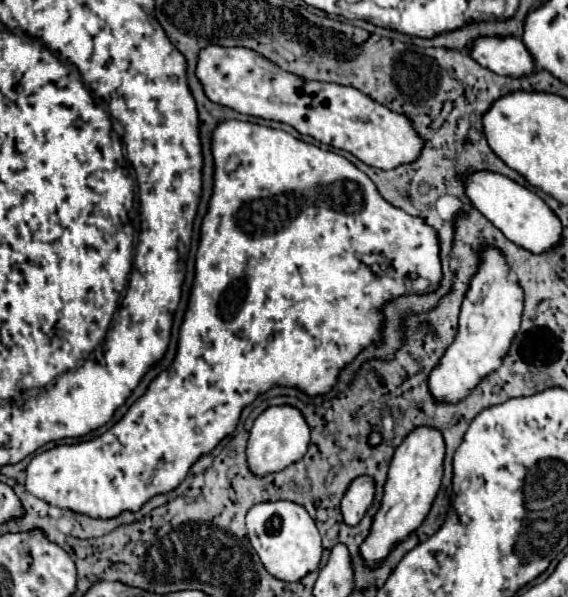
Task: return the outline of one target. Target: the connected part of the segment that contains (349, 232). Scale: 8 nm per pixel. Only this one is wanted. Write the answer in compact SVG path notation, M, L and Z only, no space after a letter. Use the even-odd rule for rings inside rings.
M240 120L218 122L212 132L210 144L212 144L212 156L214 156L214 188L212 188L206 216L200 226L196 272L194 272L194 282L190 288L188 308L184 312L184 320L182 320L180 334L178 334L176 358L164 372L160 372L150 382L148 390L126 410L122 420L116 422L108 432L104 432L102 436L96 436L92 440L78 442L78 444L58 444L42 454L36 454L30 460L30 464L26 468L26 484L24 486L30 494L34 494L36 498L42 498L44 502L48 502L52 506L82 512L82 514L88 514L90 518L114 518L122 510L130 510L130 512L140 510L140 506L146 500L150 500L154 494L164 494L164 492L170 492L172 488L176 488L184 480L190 466L202 454L210 454L224 436L232 434L236 430L242 408L248 406L250 402L254 402L254 398L260 392L266 392L268 388L282 384L282 386L298 386L300 390L308 392L310 396L326 394L334 386L338 370L344 368L348 362L352 362L354 356L364 346L380 340L382 316L378 314L378 308L390 298L396 298L396 296L402 296L408 292L420 292L414 282L416 278L422 280L424 292L432 290L432 286L436 286L440 280L438 238L436 238L434 228L424 224L422 218L406 216L406 212L402 212L400 208L386 204L386 200L382 200L380 192L374 188L372 180L364 172L360 172L354 164L350 164L346 158L342 158L340 154L320 150L308 142L300 142L298 138L294 138L292 134L288 134L284 130L274 130L274 128L240 122ZM230 158L236 158L236 166L234 166L234 170L226 172L226 160L230 160ZM370 252L382 252L388 260L400 262L400 282L394 278L376 278L374 270L366 268L364 264L360 264L354 258L354 254L370 254Z

